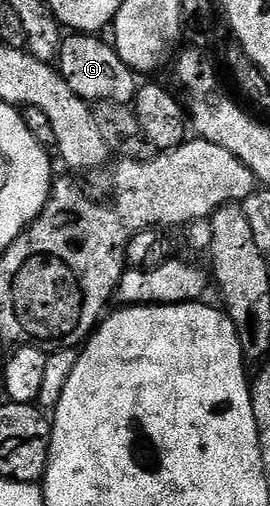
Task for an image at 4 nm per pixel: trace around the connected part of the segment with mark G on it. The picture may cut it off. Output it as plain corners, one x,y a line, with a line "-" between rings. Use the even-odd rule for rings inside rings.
71,32
64,37
59,45
57,69
59,75
77,92
77,96
84,98
88,104
97,102
116,102
131,106
134,103
141,85
135,71
121,60
114,45
110,41
102,42
102,37
91,32

